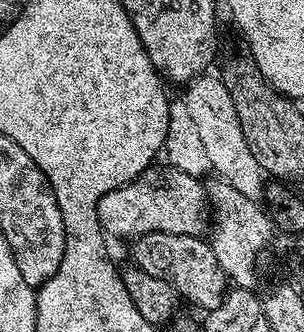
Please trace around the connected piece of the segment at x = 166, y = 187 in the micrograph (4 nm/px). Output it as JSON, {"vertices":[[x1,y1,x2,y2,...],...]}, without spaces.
{"vertices":[[153,164,130,184,114,188,114,192,106,192,106,196,98,200,98,220,104,233,113,239,135,240,147,234,200,236,210,222,210,199,201,179,178,172,178,168,167,164]]}

